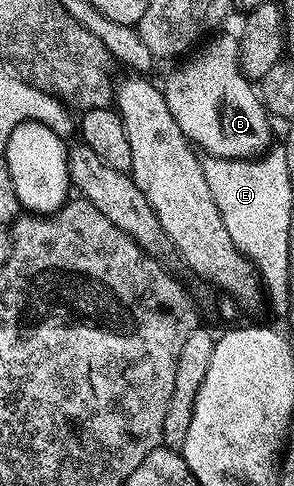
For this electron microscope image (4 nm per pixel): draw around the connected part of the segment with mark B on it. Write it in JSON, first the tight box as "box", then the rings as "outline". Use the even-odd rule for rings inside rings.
{"box":[162,54,270,158],"outline":[[[212,54],[212,58],[204,58],[204,62],[188,66],[184,74],[173,69],[169,78],[168,84],[162,88],[166,104],[184,135],[201,151],[217,154],[220,158],[246,158],[257,155],[264,148],[270,114],[253,83],[244,77],[241,70],[232,70],[232,62],[228,62],[228,58],[216,58],[216,54]]]}

